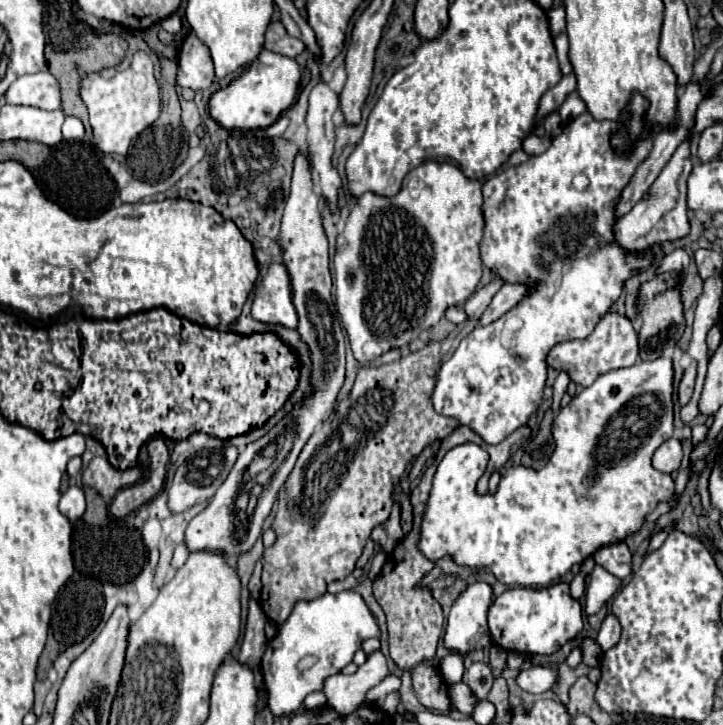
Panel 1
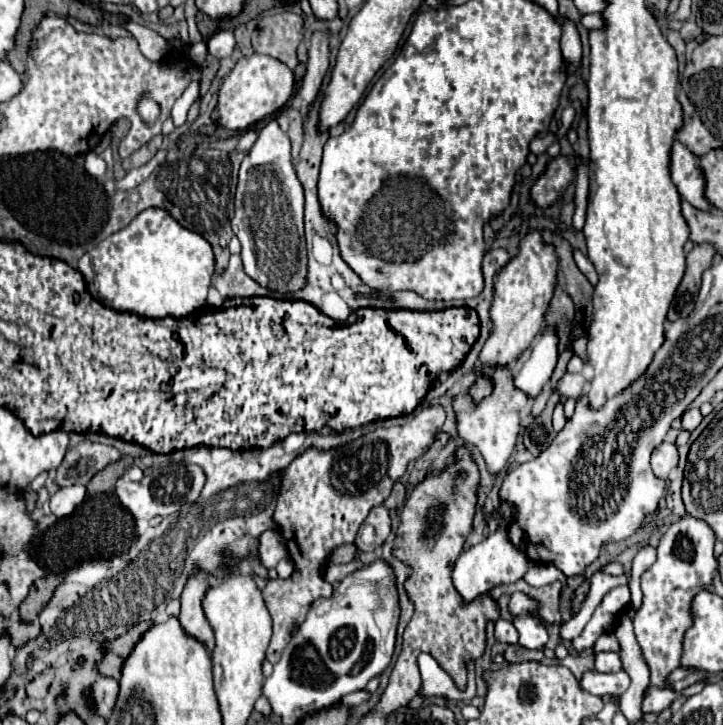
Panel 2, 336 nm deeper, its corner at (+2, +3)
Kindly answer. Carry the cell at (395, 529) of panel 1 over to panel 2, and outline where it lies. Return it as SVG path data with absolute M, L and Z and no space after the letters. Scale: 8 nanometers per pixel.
M377 505L375 509L371 509L371 513L360 526L354 544L361 552L372 551L383 545L389 533L391 533L389 511L383 505Z

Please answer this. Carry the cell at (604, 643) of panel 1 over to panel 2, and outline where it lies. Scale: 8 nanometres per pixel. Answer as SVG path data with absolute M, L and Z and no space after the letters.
M597 653L595 655L595 669L599 673L613 673L621 669L621 659L617 653Z

